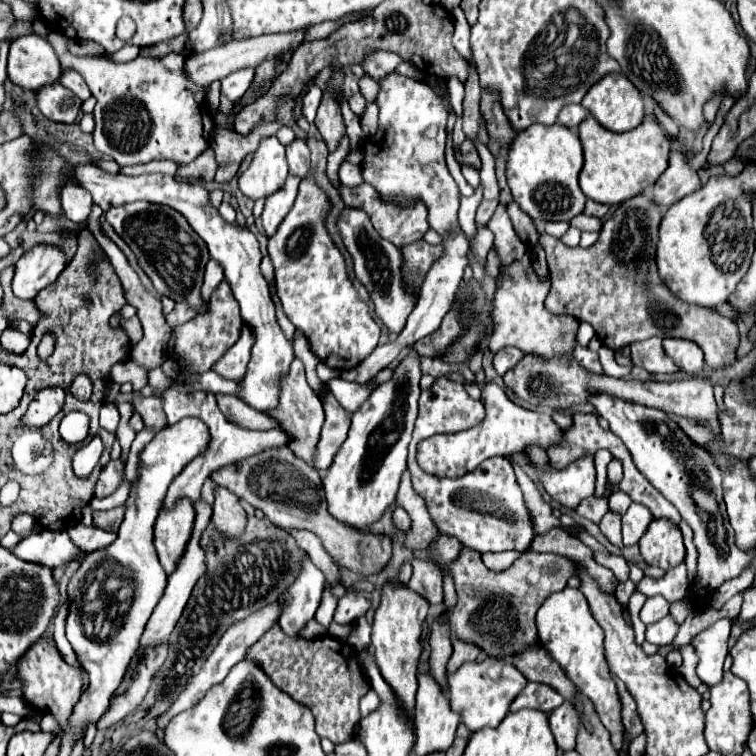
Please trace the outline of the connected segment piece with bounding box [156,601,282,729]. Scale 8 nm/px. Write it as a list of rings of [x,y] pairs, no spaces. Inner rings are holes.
[[[276,601],[276,603],[270,603],[270,605],[266,605],[264,609],[258,609],[258,611],[254,611],[250,617],[246,617],[246,619],[242,619],[242,621],[238,621],[238,623],[234,623],[224,635],[222,635],[222,639],[220,639],[220,643],[218,643],[218,647],[212,651],[212,655],[206,659],[206,663],[202,665],[202,669],[200,669],[200,673],[198,675],[194,675],[190,681],[188,681],[188,685],[186,685],[186,689],[178,695],[178,699],[174,701],[174,705],[166,711],[166,713],[162,713],[162,717],[158,717],[156,719],[156,725],[158,725],[158,729],[166,729],[166,725],[170,723],[170,719],[172,717],[176,717],[178,713],[182,713],[182,711],[188,711],[188,709],[192,709],[204,695],[206,695],[206,691],[210,689],[210,687],[214,687],[214,685],[218,685],[218,683],[222,683],[224,679],[226,679],[226,675],[230,673],[230,669],[232,669],[232,665],[234,663],[238,663],[238,661],[242,661],[244,659],[244,655],[246,655],[246,651],[248,651],[248,647],[254,643],[254,641],[258,641],[276,621],[278,621],[278,617],[280,617],[280,613],[282,613],[282,605]]]

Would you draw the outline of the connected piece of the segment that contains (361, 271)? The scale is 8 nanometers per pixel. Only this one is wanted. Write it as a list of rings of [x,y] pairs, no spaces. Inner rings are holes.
[[[348,207],[342,213],[340,221],[338,221],[338,229],[342,233],[346,249],[350,251],[350,255],[354,259],[354,273],[356,273],[356,277],[364,283],[364,287],[372,295],[372,301],[374,301],[378,317],[384,321],[384,325],[390,331],[400,333],[402,325],[406,323],[406,317],[410,315],[410,311],[414,309],[414,303],[416,303],[416,299],[404,289],[402,271],[400,271],[400,265],[402,265],[400,249],[394,247],[390,241],[382,239],[374,231],[374,227],[370,223],[370,217],[366,217],[366,213],[360,211],[360,209]]]

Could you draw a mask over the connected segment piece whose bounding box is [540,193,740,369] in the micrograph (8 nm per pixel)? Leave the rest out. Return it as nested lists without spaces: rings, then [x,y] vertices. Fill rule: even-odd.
[[[636,195],[624,201],[602,227],[598,241],[588,247],[566,247],[560,239],[540,235],[550,267],[550,293],[546,307],[550,313],[566,313],[578,321],[594,327],[598,339],[618,351],[634,341],[650,337],[676,337],[700,345],[710,369],[720,369],[736,359],[738,327],[734,319],[720,315],[716,309],[688,305],[678,301],[666,289],[656,267],[658,227],[664,213],[660,205],[650,201],[648,195]]]

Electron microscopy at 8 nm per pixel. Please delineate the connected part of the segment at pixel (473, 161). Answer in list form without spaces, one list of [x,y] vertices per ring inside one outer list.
[[[466,139],[464,145],[460,145],[460,149],[456,151],[456,157],[458,157],[460,163],[472,165],[472,167],[476,167],[476,169],[480,171],[480,157],[478,157],[478,151],[476,151],[476,147],[474,147],[468,139]]]

